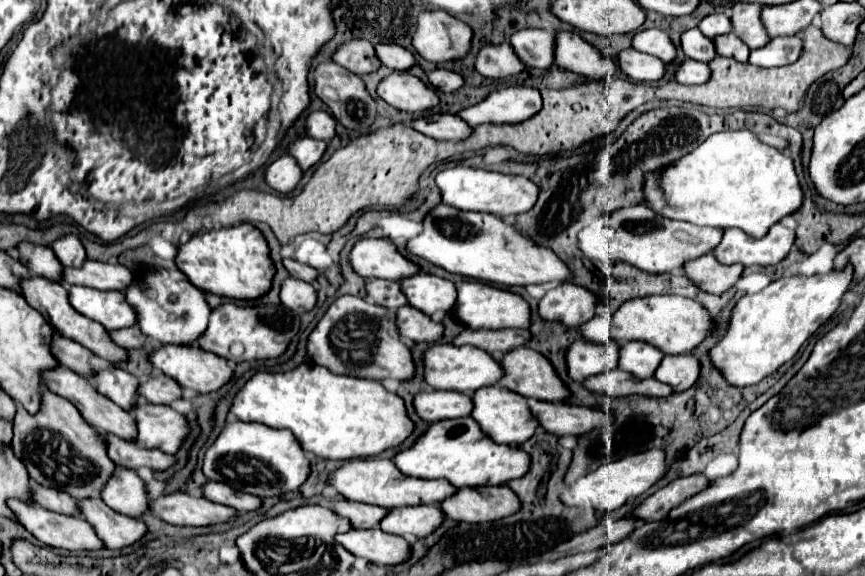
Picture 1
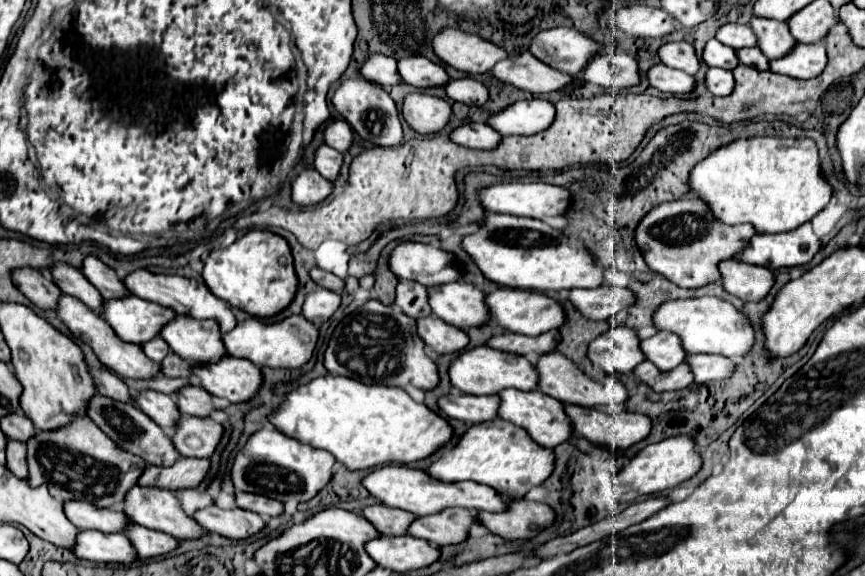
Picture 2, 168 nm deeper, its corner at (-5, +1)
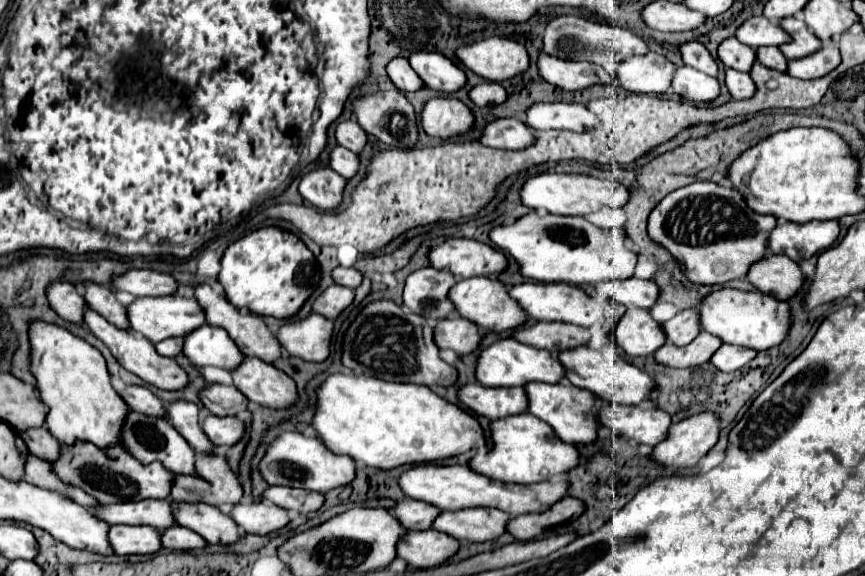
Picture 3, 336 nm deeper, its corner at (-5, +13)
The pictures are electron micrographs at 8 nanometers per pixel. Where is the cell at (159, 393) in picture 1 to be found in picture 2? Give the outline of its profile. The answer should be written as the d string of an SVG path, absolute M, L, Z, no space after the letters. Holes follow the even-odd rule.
M185 385L177 391L177 407L183 415L197 415L207 417L207 413L213 409L211 395L203 387Z

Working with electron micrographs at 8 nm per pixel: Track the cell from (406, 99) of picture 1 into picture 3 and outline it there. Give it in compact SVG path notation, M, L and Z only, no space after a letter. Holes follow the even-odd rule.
M435 97L425 103L421 125L431 137L453 139L465 135L475 125L475 117L459 99Z

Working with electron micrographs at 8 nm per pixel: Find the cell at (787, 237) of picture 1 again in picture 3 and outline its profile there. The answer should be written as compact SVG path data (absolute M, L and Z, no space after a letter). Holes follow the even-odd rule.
M839 221L779 223L769 237L769 251L791 257L793 261L809 259L831 247L839 237Z

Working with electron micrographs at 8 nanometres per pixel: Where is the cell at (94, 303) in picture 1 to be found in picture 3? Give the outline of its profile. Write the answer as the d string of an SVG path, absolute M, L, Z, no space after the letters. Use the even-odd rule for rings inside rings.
M181 295L133 299L133 303L127 305L127 315L129 315L131 331L145 335L151 343L159 343L167 337L185 337L187 333L191 333L191 331L195 331L207 323L199 303L195 299L185 299Z

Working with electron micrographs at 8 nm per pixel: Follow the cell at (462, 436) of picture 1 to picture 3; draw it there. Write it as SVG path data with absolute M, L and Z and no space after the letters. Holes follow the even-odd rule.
M531 413L513 415L507 419L497 419L491 423L491 439L493 445L485 447L479 455L475 455L469 465L487 477L493 477L503 483L539 483L551 475L567 473L579 465L579 451L575 445L563 443L547 423L537 419Z

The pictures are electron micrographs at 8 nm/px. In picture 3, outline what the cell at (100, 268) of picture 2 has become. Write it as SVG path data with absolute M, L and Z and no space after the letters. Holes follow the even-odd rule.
M131 269L125 275L113 279L115 291L127 291L133 297L157 297L177 293L177 281L171 275L149 271L149 269Z

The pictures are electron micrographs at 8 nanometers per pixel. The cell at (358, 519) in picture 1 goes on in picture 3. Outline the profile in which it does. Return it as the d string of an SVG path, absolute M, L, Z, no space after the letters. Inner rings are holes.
M407 497L401 503L397 503L391 509L391 513L409 531L425 531L425 529L431 529L433 527L433 521L441 513L441 509L437 509L435 505L427 505L423 501L415 501L415 499Z

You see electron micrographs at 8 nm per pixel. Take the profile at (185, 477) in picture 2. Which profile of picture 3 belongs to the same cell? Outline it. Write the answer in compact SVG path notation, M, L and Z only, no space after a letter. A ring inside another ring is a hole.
M223 453L197 457L195 467L201 477L177 475L171 489L173 501L207 503L213 507L233 505L241 501L243 487L237 475L231 471Z

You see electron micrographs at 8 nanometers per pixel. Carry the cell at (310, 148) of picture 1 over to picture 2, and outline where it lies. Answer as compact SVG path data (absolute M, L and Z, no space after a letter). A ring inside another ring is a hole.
M325 143L317 147L315 151L315 169L329 181L333 181L339 175L339 167L343 163L343 155Z

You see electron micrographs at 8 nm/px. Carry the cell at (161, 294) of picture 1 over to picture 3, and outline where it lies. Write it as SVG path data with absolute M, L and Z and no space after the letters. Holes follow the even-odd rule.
M203 325L191 331L185 337L183 353L195 367L213 365L227 371L233 371L245 359L245 355L235 347L227 331L211 325Z

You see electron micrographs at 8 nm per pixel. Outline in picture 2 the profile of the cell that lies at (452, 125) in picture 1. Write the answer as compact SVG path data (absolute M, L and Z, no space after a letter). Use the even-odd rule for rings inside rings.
M463 123L449 133L449 139L471 149L493 149L499 145L501 135L487 123Z

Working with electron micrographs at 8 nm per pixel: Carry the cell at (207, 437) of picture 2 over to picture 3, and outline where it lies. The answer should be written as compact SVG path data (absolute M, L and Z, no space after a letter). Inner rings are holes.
M209 415L201 423L205 435L217 445L217 447L233 447L241 441L245 435L245 423L237 417L215 417Z

